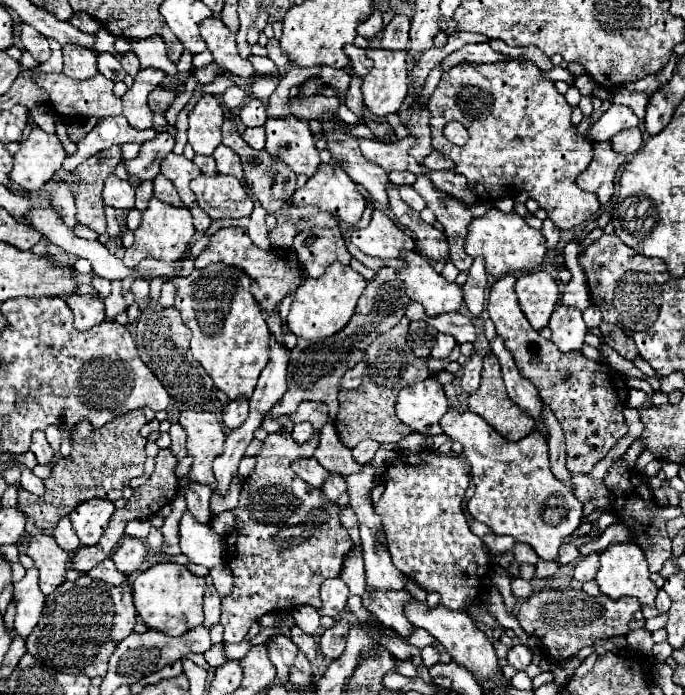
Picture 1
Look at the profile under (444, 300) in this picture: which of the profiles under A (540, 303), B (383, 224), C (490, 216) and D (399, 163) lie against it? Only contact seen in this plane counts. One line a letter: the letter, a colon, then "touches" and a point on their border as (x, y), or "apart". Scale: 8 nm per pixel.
A: apart
B: touches (405, 250)
C: apart
D: apart

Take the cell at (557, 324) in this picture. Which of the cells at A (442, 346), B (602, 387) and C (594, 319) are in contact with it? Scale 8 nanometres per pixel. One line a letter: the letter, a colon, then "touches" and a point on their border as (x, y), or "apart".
A: apart
B: touches (563, 352)
C: touches (584, 320)

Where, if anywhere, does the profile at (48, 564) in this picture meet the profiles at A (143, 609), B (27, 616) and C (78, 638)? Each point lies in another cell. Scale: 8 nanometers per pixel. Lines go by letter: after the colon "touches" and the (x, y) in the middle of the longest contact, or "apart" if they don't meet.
A: apart
B: touches (38, 581)
C: touches (56, 588)

